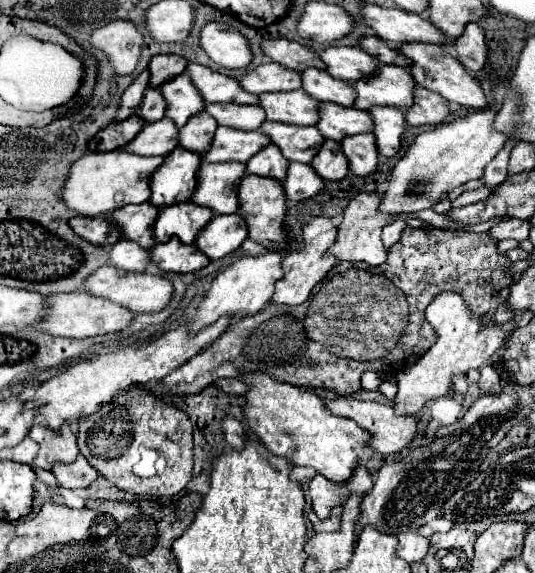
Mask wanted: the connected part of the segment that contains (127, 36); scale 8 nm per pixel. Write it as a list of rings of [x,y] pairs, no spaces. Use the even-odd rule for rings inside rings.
[[[111,20],[91,34],[91,44],[109,56],[117,74],[131,74],[139,64],[143,34],[131,20]]]

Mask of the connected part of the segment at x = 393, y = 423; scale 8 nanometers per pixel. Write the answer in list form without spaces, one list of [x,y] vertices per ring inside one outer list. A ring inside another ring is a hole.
[[[337,396],[333,400],[325,398],[327,408],[337,414],[337,416],[345,416],[355,420],[361,428],[365,428],[371,434],[371,448],[383,456],[389,454],[399,454],[403,452],[407,446],[411,446],[415,434],[417,434],[417,420],[415,416],[403,416],[397,414],[391,406],[387,404],[379,404],[379,402],[363,402],[363,400],[355,400],[351,396]]]

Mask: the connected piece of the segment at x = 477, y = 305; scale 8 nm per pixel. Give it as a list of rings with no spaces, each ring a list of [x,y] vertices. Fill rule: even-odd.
[[[411,228],[403,230],[403,238],[389,250],[387,262],[375,268],[375,274],[387,274],[403,294],[407,294],[407,302],[411,302],[411,314],[419,310],[419,354],[427,352],[429,346],[437,340],[433,328],[425,322],[425,308],[439,292],[455,292],[461,294],[475,316],[483,316],[489,310],[491,296],[497,290],[503,290],[513,284],[513,276],[509,268],[513,262],[507,254],[497,250],[497,240],[489,234],[481,232],[465,232],[465,230],[439,230],[439,228]]]

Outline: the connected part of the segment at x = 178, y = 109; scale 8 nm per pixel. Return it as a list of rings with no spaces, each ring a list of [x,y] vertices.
[[[179,74],[171,82],[161,86],[161,92],[167,100],[167,116],[181,128],[191,116],[205,110],[203,96],[195,90],[191,78],[187,74]]]

